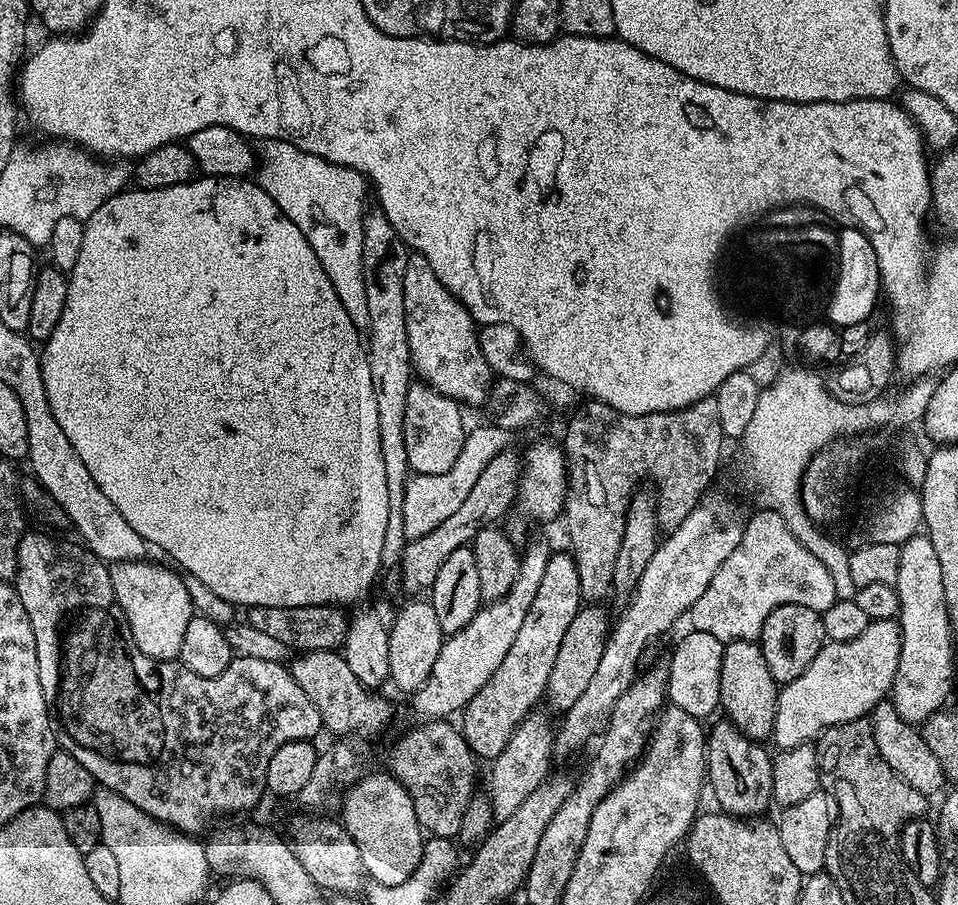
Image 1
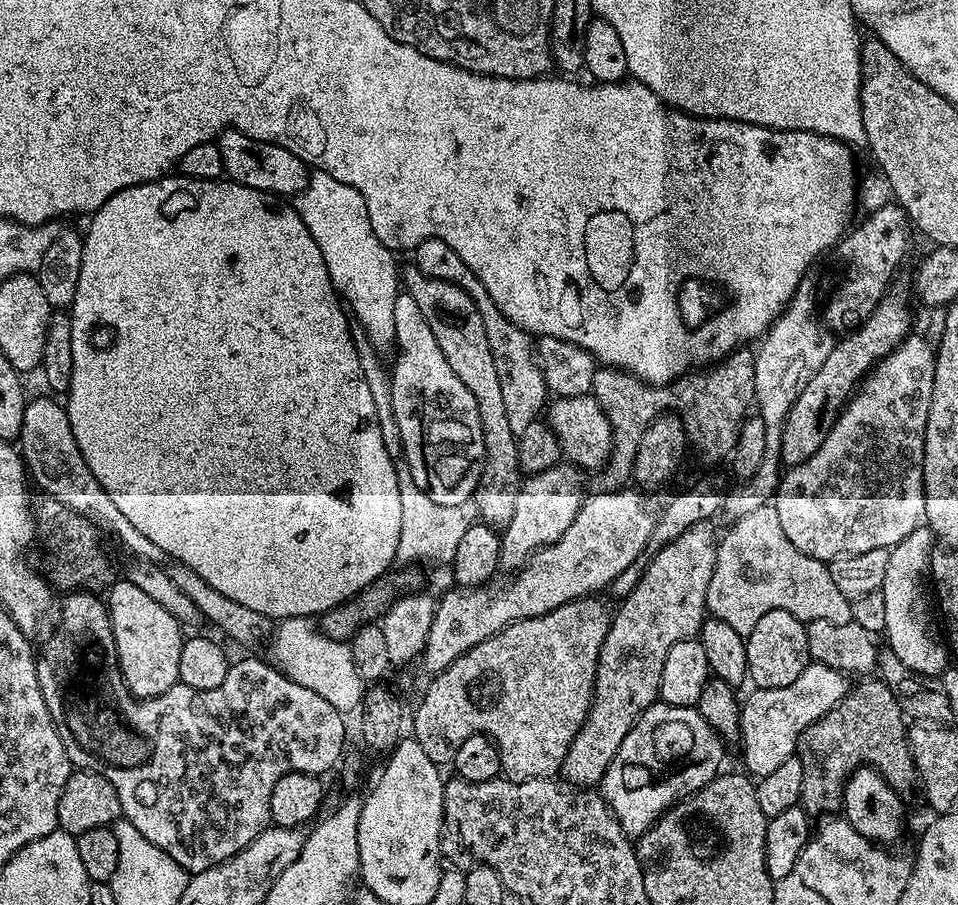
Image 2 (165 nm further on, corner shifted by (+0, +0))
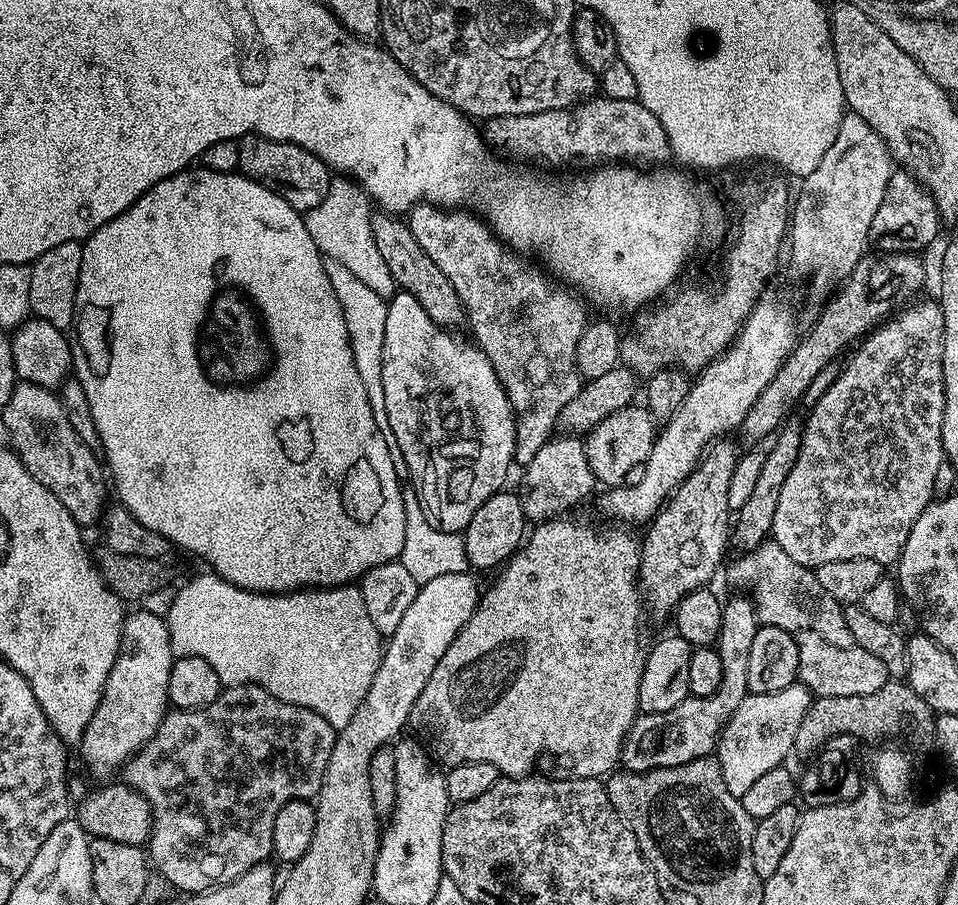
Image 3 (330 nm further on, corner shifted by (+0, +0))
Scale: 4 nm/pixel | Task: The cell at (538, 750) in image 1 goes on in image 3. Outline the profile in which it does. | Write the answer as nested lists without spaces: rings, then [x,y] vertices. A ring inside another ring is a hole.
[[[557,518],[554,520],[545,520],[537,523],[536,528],[527,533],[526,539],[516,549],[515,556],[503,565],[495,573],[496,581],[489,588],[483,589],[480,597],[480,605],[476,607],[475,614],[470,618],[470,622],[466,622],[466,626],[456,635],[454,642],[450,642],[450,650],[446,650],[446,654],[442,654],[442,658],[438,662],[438,666],[434,666],[434,674],[430,674],[430,682],[426,682],[426,686],[422,686],[422,694],[418,694],[418,702],[414,702],[412,713],[408,719],[408,728],[413,732],[415,739],[419,740],[429,753],[441,765],[451,766],[453,764],[465,764],[466,762],[490,762],[490,766],[494,766],[500,771],[501,777],[519,778],[529,775],[533,771],[532,768],[539,762],[540,756],[548,755],[548,768],[553,777],[557,780],[594,780],[604,778],[609,775],[620,764],[620,752],[624,748],[624,739],[627,738],[629,730],[632,729],[632,723],[636,720],[640,712],[640,703],[638,702],[638,690],[640,689],[640,675],[644,669],[644,657],[646,655],[645,645],[640,645],[640,604],[642,608],[642,589],[638,583],[640,579],[640,545],[641,541],[635,536],[635,531],[629,530],[624,526],[612,526],[616,528],[595,528],[592,524],[583,524],[580,520],[568,520],[572,518]]]

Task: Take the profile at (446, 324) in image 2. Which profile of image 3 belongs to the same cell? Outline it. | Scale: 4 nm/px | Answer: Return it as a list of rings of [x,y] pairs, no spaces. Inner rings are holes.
[[[376,210],[372,214],[372,229],[374,242],[378,242],[378,254],[382,254],[382,258],[386,261],[386,267],[390,269],[397,289],[409,292],[411,296],[418,298],[422,310],[426,310],[426,314],[430,314],[430,318],[434,318],[436,324],[441,324],[449,330],[456,330],[459,324],[463,325],[466,317],[462,298],[458,298],[458,290],[454,290],[450,278],[446,278],[446,274],[438,270],[438,265],[430,259],[426,250],[418,246],[414,234],[410,234],[407,219],[390,212]]]

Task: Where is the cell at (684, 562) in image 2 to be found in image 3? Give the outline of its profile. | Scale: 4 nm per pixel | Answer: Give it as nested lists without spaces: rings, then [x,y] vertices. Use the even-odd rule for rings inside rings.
[[[721,438],[708,445],[696,469],[652,517],[648,533],[642,536],[638,583],[647,607],[649,604],[656,612],[671,613],[684,596],[711,585],[712,575],[725,563],[724,551],[730,548],[730,478],[734,478],[738,459],[738,451],[728,440]]]

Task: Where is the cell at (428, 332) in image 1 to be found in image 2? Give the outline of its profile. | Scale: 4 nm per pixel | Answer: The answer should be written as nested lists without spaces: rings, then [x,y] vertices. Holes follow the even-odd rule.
[[[438,238],[424,240],[414,249],[414,256],[416,256],[414,267],[422,270],[422,274],[430,278],[445,280],[466,290],[466,294],[470,294],[478,306],[478,314],[482,314],[482,322],[486,326],[486,338],[490,338],[490,354],[494,354],[494,366],[498,366],[498,378],[502,382],[502,398],[506,405],[506,415],[510,418],[510,430],[519,434],[522,430],[526,430],[526,426],[537,423],[539,416],[536,415],[539,412],[541,415],[545,411],[550,393],[544,384],[544,375],[540,365],[536,363],[533,337],[514,322],[506,319],[502,310],[494,306],[494,298],[486,294],[486,286],[478,282],[470,266],[466,266],[466,262],[462,262],[462,258],[458,258],[458,254],[454,254],[454,250],[446,246],[446,242]]]

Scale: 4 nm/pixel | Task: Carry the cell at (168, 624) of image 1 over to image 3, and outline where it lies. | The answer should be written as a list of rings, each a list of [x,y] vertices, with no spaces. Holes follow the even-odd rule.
[[[136,612],[133,616],[131,613],[125,619],[118,658],[110,670],[110,678],[106,678],[106,686],[102,690],[102,698],[94,710],[94,718],[90,718],[78,745],[80,756],[84,759],[85,766],[92,771],[96,782],[111,781],[115,777],[112,775],[115,772],[117,775],[124,765],[136,755],[137,750],[146,746],[146,742],[150,742],[150,738],[154,738],[158,726],[170,711],[168,687],[170,686],[173,659],[174,653],[168,637],[168,626],[163,615],[155,616],[152,612]]]

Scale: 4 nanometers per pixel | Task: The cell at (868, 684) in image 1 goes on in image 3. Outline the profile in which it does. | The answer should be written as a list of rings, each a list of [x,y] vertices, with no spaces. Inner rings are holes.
[[[799,682],[786,686],[786,690],[774,690],[774,694],[758,694],[753,692],[748,695],[734,710],[734,714],[726,722],[726,726],[720,731],[720,738],[716,741],[715,758],[720,764],[722,778],[726,782],[726,790],[730,794],[741,796],[746,794],[746,790],[761,775],[770,770],[781,767],[784,760],[793,751],[792,743],[794,734],[798,734],[798,725],[802,723],[802,718],[806,718],[806,710],[813,702],[813,695],[808,688]]]

